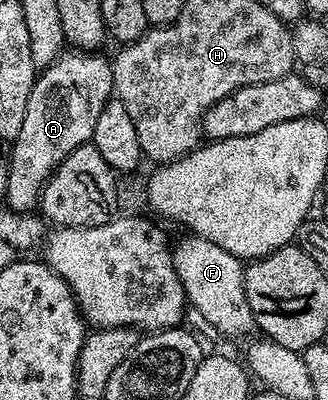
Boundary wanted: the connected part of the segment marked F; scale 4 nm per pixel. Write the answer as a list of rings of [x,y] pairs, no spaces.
[[[189,234],[180,244],[175,244],[172,260],[178,273],[178,277],[184,286],[184,298],[189,304],[196,306],[196,311],[216,331],[224,335],[244,335],[248,330],[253,330],[254,320],[252,310],[246,301],[246,289],[244,288],[245,264],[235,259],[230,252],[206,241],[200,235]]]

